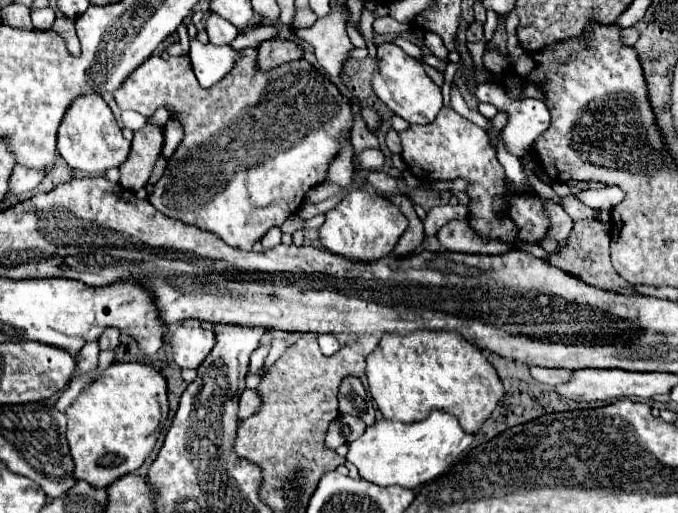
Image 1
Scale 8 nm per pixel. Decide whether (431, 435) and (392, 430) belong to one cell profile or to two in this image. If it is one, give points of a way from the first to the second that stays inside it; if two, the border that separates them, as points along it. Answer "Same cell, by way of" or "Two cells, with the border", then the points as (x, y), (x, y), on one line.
Same cell, by way of (428, 430), (401, 439)

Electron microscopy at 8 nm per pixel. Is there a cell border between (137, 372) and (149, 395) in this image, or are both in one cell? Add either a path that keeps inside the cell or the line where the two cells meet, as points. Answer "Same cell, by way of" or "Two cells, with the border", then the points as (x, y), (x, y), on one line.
Same cell, by way of (148, 388)

